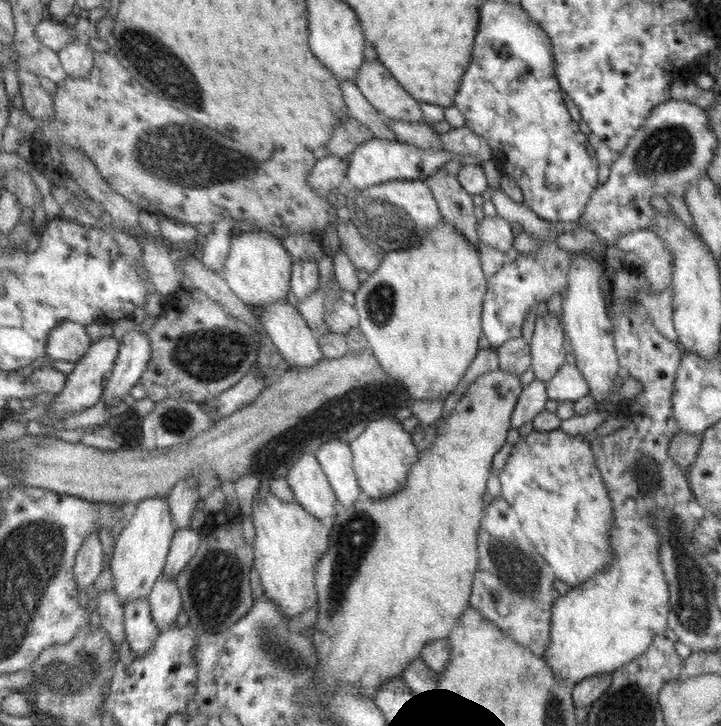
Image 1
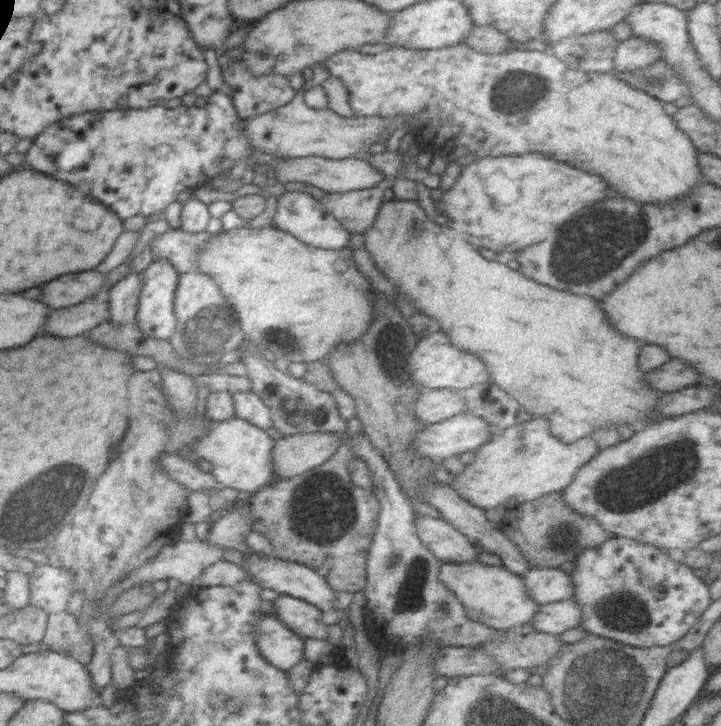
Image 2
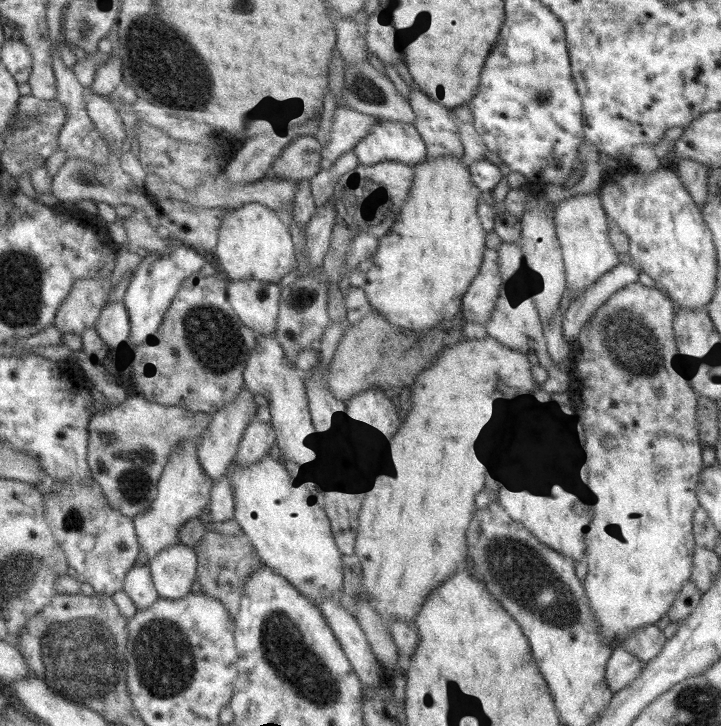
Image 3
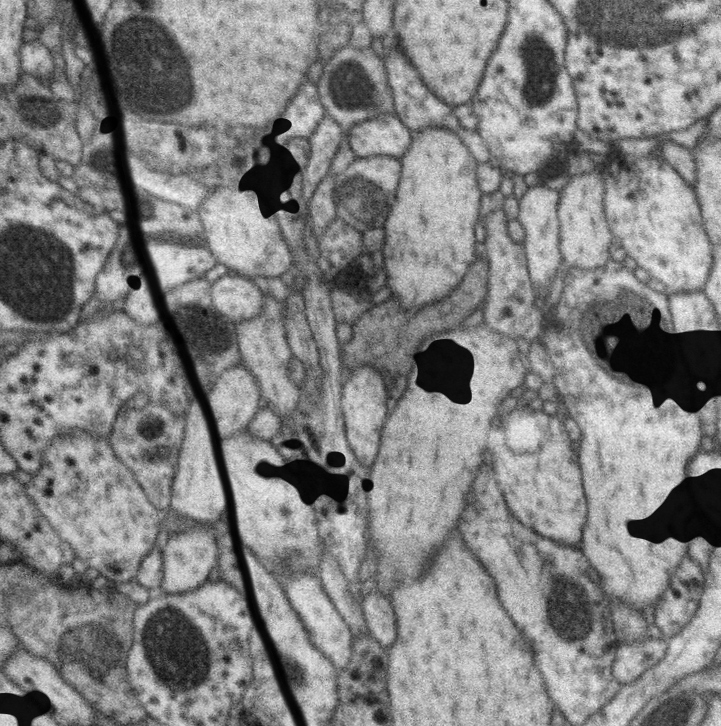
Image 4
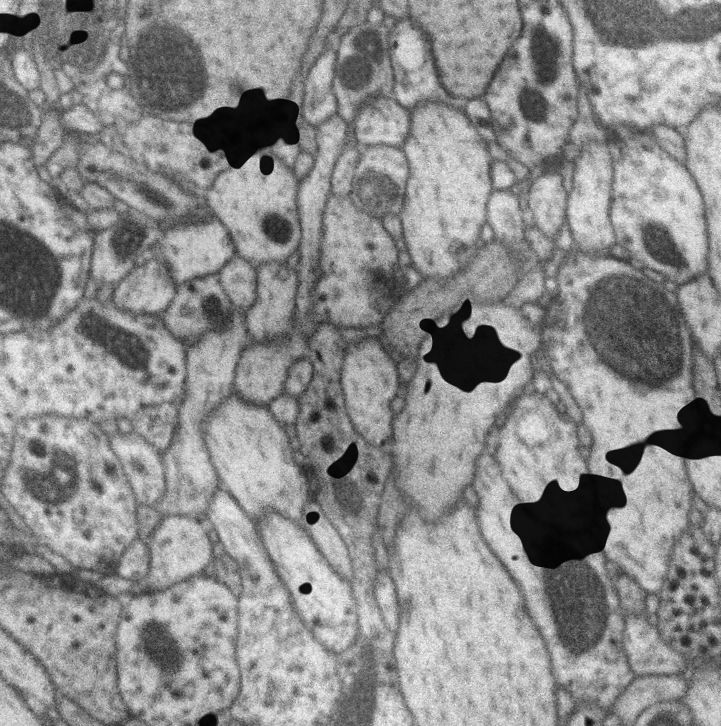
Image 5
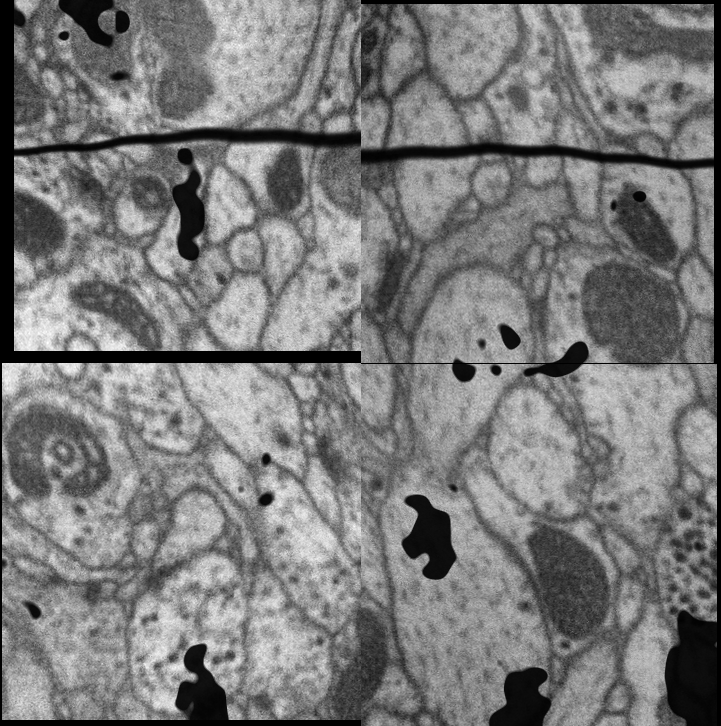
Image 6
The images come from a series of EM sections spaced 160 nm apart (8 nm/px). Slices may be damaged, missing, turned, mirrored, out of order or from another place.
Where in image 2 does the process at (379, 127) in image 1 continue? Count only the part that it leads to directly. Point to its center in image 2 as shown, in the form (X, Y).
(70, 322)

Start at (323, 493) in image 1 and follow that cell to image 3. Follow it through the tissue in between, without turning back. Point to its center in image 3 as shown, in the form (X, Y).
(267, 373)

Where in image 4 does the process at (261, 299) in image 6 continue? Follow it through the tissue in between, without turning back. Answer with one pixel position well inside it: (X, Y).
(203, 484)

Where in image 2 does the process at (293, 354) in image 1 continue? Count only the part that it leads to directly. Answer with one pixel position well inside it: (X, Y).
(293, 456)

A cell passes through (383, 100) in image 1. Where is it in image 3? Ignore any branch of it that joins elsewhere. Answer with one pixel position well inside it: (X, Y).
(381, 40)

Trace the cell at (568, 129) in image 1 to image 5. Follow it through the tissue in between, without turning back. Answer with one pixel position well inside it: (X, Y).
(533, 98)

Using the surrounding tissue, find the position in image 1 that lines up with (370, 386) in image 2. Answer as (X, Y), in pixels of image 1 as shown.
(350, 374)

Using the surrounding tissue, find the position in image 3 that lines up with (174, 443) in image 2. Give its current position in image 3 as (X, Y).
(250, 193)

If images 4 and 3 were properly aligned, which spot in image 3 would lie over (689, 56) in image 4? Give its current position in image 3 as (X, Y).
(692, 55)

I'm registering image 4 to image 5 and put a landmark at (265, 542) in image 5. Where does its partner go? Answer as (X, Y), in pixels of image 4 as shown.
(252, 546)

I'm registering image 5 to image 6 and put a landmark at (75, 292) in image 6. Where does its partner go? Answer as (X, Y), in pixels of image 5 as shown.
(61, 329)

